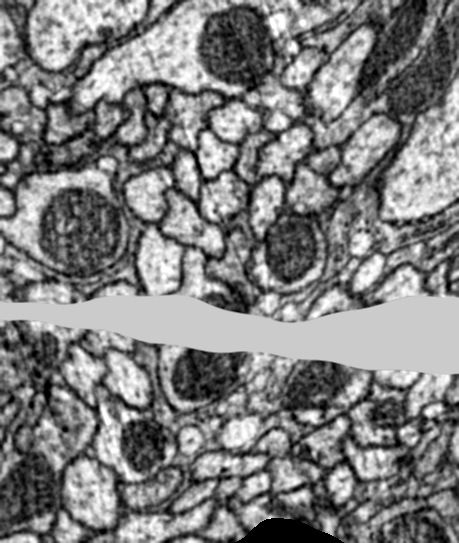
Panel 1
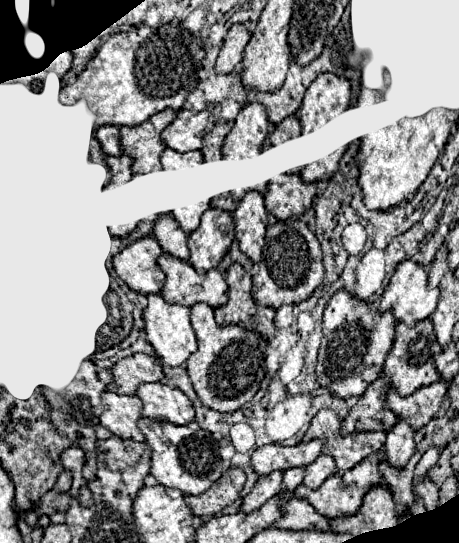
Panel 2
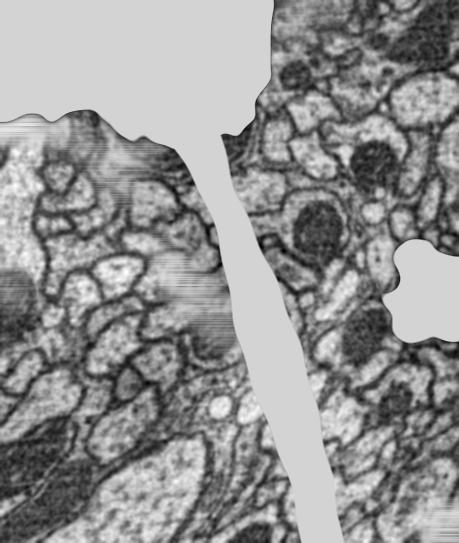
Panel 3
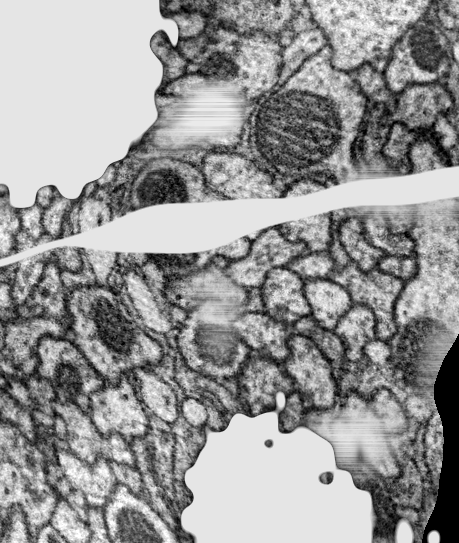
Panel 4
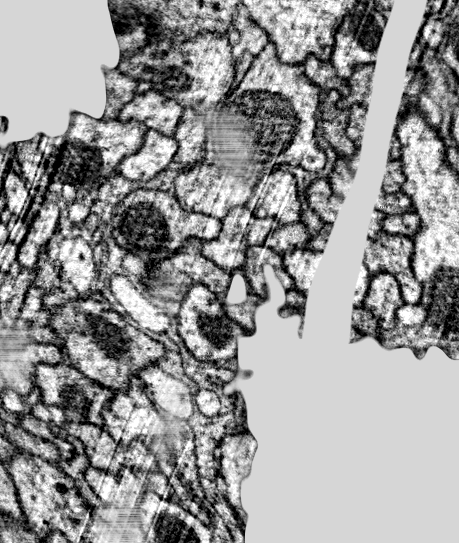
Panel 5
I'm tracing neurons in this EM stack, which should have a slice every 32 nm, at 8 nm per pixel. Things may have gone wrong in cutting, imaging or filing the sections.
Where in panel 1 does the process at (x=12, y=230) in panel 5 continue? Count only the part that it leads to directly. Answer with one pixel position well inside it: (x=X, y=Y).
(x=228, y=487)

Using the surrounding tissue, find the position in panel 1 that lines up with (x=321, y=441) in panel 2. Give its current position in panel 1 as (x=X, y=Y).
(x=264, y=457)

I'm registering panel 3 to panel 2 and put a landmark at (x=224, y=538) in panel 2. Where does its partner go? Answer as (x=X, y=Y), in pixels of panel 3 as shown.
(x=457, y=151)

